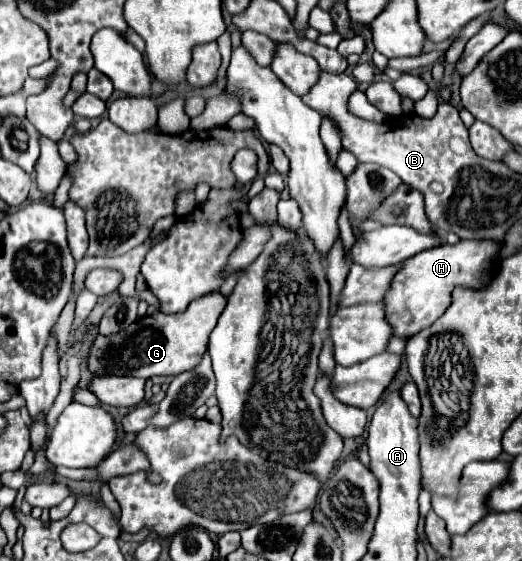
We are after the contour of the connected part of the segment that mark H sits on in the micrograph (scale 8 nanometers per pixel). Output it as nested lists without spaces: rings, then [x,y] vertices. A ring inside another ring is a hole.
[[[460,240],[458,244],[440,244],[430,250],[422,250],[402,262],[384,296],[384,312],[394,336],[410,338],[418,330],[424,330],[434,320],[438,320],[446,306],[450,306],[450,294],[454,286],[482,286],[488,278],[496,252],[498,242]]]

